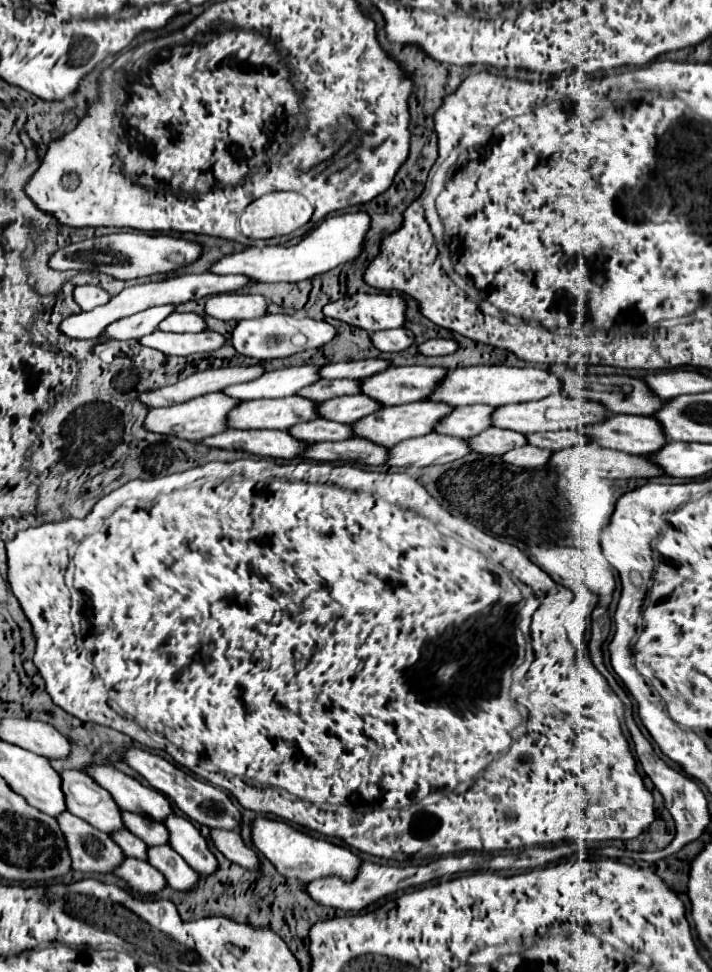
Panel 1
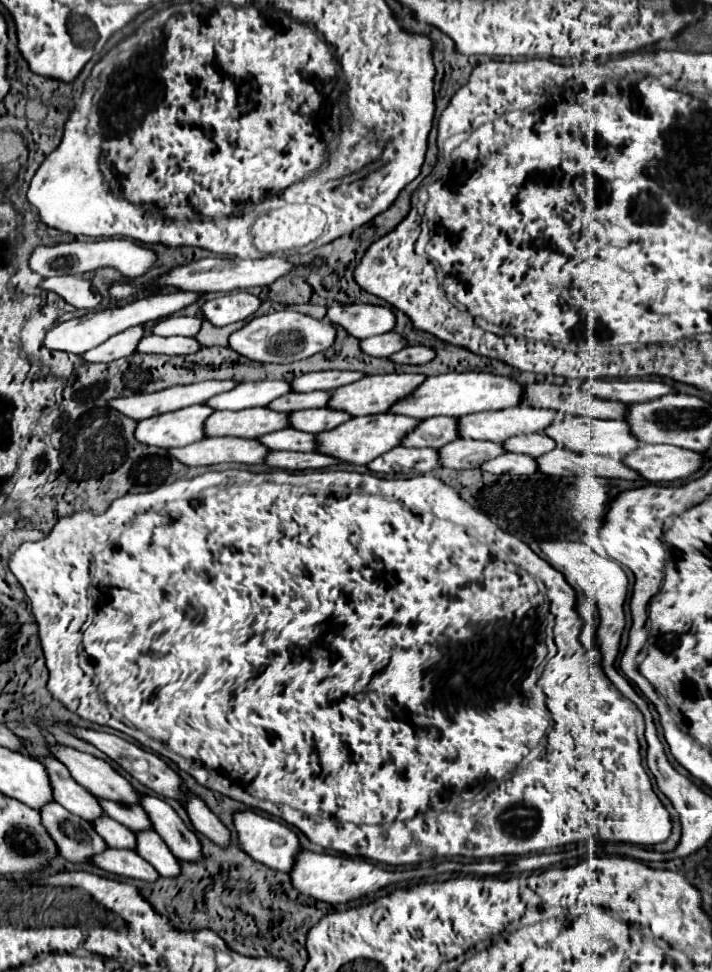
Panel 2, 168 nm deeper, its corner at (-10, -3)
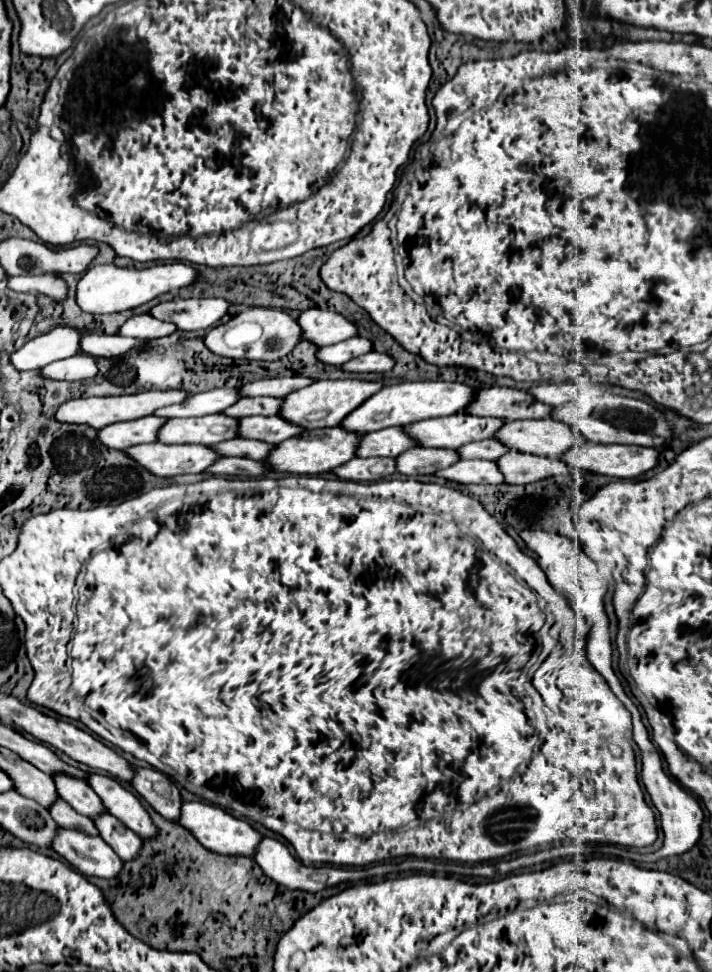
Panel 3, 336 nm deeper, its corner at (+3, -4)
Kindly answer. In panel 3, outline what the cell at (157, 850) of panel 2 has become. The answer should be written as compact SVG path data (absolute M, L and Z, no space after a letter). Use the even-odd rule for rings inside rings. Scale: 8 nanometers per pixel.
M100 813L92 821L100 837L114 849L114 853L122 861L130 861L132 857L136 857L136 853L140 851L140 837L136 833L132 833L128 827L116 821L116 817L112 817L110 813Z

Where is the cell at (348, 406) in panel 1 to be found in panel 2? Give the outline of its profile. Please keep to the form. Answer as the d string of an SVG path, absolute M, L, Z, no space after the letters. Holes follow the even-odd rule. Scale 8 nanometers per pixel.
M309 408L309 410L299 410L293 412L293 420L291 426L303 432L325 432L325 430L333 430L337 426L341 426L343 422L347 422L351 416L347 412L339 412L333 408Z

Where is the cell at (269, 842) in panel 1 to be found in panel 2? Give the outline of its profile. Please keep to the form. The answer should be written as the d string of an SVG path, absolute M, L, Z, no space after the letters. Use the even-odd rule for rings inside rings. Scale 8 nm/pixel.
M251 810L235 814L233 822L235 822L235 830L237 830L237 836L239 836L241 848L251 858L255 858L257 862L261 862L261 864L265 864L273 870L279 870L279 872L291 872L293 870L295 858L301 852L301 844L299 844L299 838L295 836L295 832L289 826L279 824L277 820L271 820L267 816L255 814Z

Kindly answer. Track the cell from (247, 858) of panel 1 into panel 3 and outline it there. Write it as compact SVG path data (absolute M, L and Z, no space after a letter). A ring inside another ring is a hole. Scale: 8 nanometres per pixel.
M134 767L134 777L130 785L136 789L140 797L152 805L156 813L162 817L176 821L176 813L180 813L180 793L178 787L160 771L156 769L144 769L144 767Z

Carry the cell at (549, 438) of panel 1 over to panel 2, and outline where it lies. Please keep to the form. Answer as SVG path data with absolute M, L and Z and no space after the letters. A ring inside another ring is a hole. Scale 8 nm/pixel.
M537 434L537 436L513 436L513 440L505 440L505 448L509 448L509 452L519 452L519 454L531 454L531 456L543 456L547 452L551 452L553 448L559 448L559 442L555 442L553 438L545 436L545 434Z

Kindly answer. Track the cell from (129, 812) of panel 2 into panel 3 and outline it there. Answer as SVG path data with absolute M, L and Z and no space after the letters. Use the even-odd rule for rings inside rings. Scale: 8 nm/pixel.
M56 773L52 775L52 779L56 785L58 797L62 797L80 815L86 815L92 819L96 817L96 813L104 811L104 805L100 805L100 797L96 797L96 793L88 789L86 781L72 777L68 773Z

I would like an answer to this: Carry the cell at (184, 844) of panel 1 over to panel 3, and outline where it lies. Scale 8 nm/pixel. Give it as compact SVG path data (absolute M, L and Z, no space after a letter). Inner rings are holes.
M88 773L86 783L94 789L94 793L102 799L104 809L120 819L128 829L132 829L138 837L152 837L156 835L156 827L148 817L146 809L138 801L138 797L126 791L116 779L108 775Z

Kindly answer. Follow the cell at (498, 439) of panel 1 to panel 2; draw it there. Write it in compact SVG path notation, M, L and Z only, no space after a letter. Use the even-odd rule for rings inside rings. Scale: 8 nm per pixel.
M463 438L463 440L455 440L453 444L445 444L445 448L441 448L439 452L447 468L465 470L465 468L479 468L483 462L497 458L507 450L501 442Z

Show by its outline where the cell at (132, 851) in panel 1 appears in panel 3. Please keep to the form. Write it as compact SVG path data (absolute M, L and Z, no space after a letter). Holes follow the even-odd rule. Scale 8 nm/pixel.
M56 799L50 807L48 807L52 819L56 821L58 827L64 827L64 829L80 829L88 835L98 835L96 833L96 827L92 825L92 819L90 817L84 817L80 813L76 813L72 807L66 805L66 801L62 799Z

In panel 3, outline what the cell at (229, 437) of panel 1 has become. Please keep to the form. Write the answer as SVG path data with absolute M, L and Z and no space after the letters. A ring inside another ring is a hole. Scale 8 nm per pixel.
M158 441L134 445L124 449L124 453L156 477L202 473L218 459L218 455L204 445L164 445Z

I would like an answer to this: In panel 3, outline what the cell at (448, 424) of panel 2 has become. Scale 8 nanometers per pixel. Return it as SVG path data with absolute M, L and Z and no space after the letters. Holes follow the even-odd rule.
M380 429L360 437L356 457L398 457L416 443L404 435L404 429Z

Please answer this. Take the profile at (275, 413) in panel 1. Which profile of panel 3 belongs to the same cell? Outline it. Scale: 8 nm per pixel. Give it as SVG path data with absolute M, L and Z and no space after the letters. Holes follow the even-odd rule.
M222 413L190 417L190 419L168 419L158 429L160 443L180 445L214 445L236 437L236 421Z

